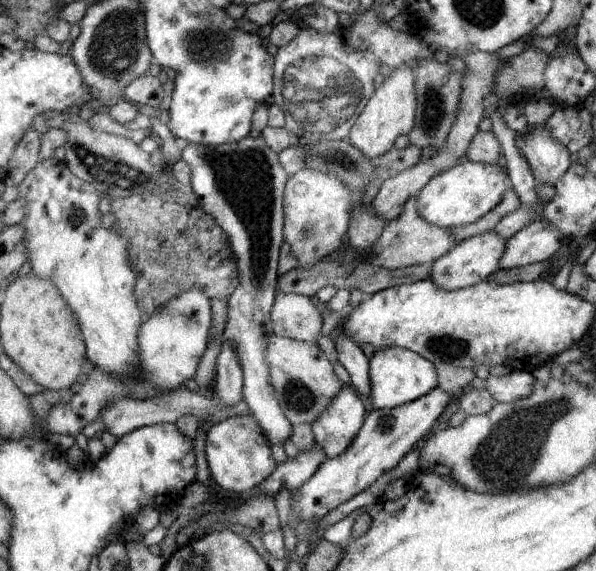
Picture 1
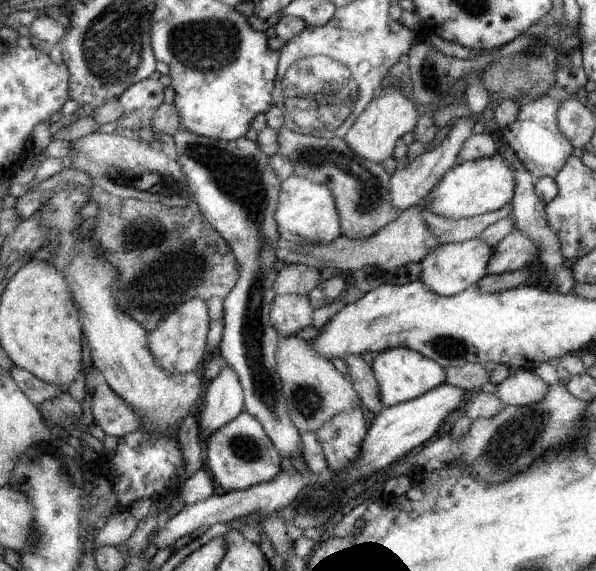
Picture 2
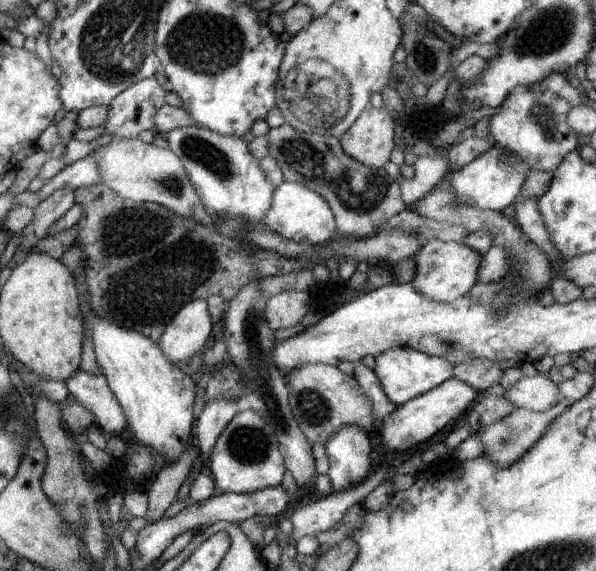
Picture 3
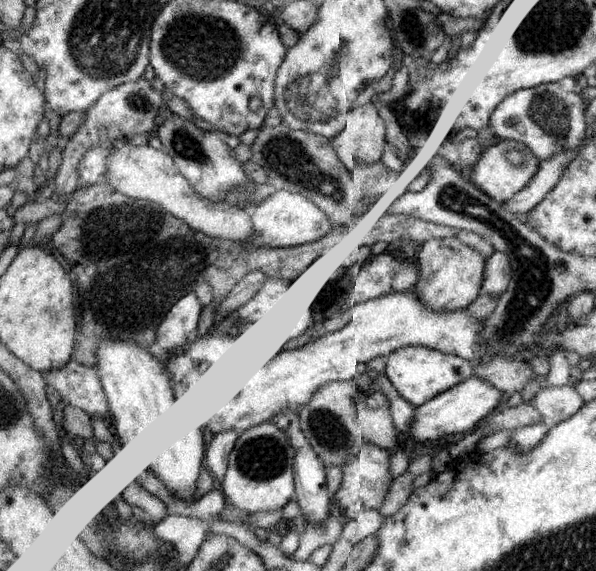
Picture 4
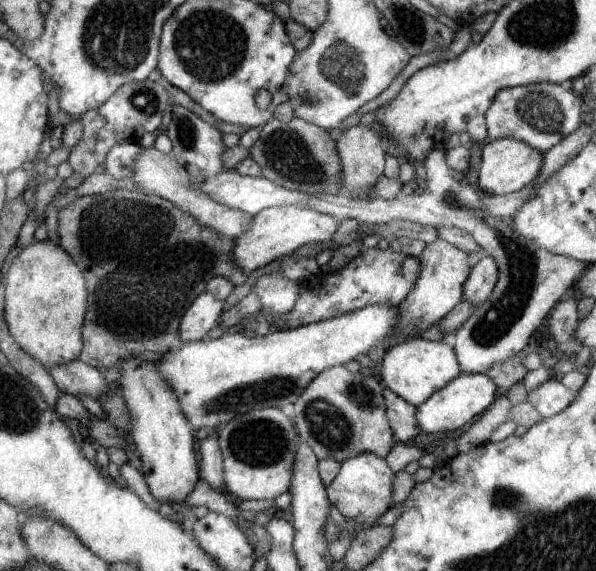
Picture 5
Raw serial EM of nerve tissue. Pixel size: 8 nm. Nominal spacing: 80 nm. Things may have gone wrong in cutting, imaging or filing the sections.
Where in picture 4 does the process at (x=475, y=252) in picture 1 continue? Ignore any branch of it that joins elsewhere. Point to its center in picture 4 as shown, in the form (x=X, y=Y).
(x=452, y=273)

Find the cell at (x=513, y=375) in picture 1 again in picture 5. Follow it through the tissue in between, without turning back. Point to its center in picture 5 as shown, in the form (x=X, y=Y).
(x=552, y=397)

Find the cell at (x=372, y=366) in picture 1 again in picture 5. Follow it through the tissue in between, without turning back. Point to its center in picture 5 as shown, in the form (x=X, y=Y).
(x=412, y=370)

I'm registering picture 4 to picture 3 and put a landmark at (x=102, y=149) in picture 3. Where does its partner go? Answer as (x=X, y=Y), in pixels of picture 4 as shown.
(x=94, y=149)

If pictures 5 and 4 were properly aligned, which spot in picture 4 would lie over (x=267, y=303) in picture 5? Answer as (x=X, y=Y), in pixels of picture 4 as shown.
(x=255, y=300)

